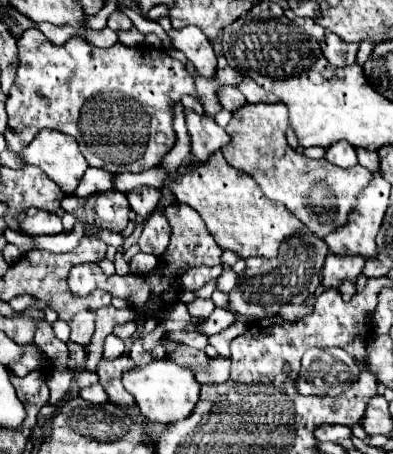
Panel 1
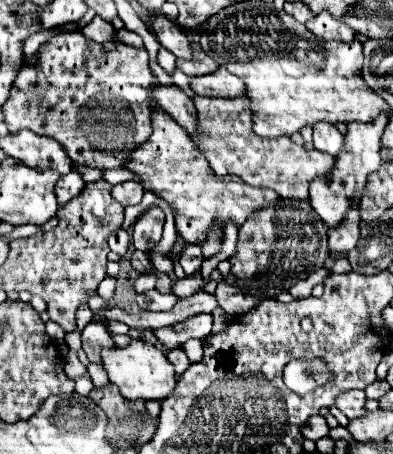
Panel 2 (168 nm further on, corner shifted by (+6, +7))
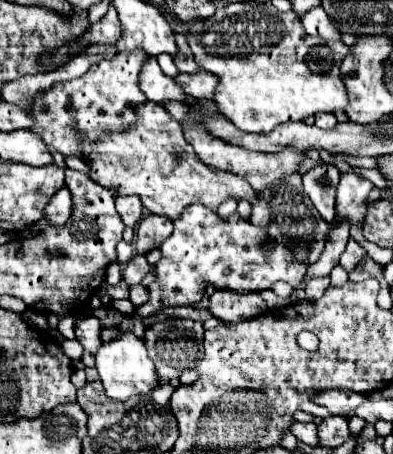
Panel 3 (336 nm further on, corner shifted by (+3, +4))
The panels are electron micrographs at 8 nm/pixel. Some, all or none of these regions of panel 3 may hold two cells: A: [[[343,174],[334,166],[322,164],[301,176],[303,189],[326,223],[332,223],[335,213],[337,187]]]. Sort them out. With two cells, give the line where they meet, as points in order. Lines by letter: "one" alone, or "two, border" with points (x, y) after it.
A: one

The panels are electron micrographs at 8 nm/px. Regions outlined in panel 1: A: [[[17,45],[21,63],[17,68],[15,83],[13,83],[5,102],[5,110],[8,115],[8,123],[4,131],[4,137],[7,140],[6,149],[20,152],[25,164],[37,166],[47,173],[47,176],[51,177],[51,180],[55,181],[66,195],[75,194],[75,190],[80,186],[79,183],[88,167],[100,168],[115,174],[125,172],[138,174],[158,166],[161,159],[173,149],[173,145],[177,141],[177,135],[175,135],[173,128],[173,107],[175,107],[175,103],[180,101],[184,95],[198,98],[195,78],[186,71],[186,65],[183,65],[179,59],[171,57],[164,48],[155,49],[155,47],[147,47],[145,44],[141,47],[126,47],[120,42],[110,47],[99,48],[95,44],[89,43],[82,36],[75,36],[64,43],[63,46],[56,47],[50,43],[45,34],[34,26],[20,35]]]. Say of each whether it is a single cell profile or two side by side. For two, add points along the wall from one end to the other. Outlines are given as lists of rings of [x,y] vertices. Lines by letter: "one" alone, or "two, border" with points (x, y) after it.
A: two, border (19, 151), (42, 129), (45, 127), (53, 128), (70, 134), (76, 140), (89, 166)

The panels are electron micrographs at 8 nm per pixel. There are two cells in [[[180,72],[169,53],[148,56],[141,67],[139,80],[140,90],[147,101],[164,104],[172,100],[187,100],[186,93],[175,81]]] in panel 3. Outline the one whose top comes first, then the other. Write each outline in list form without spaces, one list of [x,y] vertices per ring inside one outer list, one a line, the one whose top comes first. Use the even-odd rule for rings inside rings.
[[[162,53],[161,55],[156,56],[156,60],[160,69],[164,72],[164,75],[171,77],[171,79],[175,79],[175,77],[181,72],[176,68],[174,58],[172,55],[169,55],[169,53]]]
[[[148,56],[141,67],[139,87],[147,101],[167,103],[172,100],[187,100],[188,97],[175,79],[164,75],[156,60],[156,56]]]

